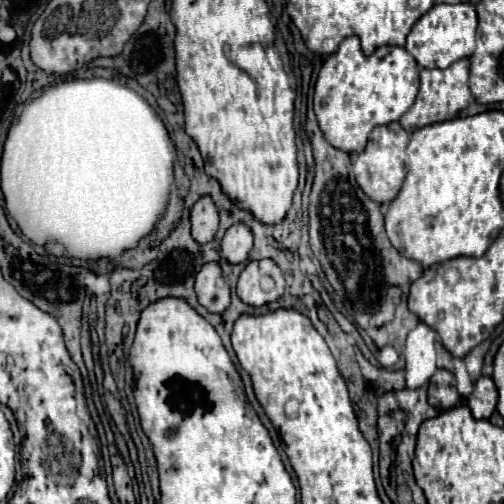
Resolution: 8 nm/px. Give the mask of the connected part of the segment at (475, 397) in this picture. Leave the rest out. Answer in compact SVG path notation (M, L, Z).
M482 376L480 380L476 380L472 394L466 398L466 404L472 410L472 416L476 420L486 420L494 412L496 400L498 400L498 390L496 390L492 378Z

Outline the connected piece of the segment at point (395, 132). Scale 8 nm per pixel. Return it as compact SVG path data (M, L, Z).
M398 122L376 126L370 132L370 138L368 138L368 144L366 144L364 152L356 154L354 164L352 164L354 174L356 174L356 182L364 190L366 196L370 196L372 200L382 204L382 202L390 202L398 194L398 190L402 186L402 180L406 176L404 156L406 156L408 140L410 140L410 134Z

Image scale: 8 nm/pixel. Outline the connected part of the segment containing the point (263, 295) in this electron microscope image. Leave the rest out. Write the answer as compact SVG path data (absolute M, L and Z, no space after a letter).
M272 260L248 262L240 272L236 294L244 304L260 308L264 304L276 302L284 292L282 270Z

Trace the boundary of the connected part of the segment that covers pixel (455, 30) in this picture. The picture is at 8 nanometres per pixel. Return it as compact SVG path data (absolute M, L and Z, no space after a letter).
M434 4L412 28L406 50L420 68L448 68L450 64L472 56L476 42L476 10L472 4Z

